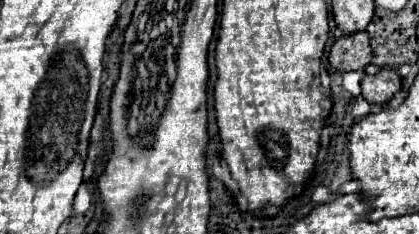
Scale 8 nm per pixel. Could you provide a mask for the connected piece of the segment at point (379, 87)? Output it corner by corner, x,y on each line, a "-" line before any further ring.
383,68
373,76
365,76
361,90
369,104
387,104
401,90
399,72
395,68

